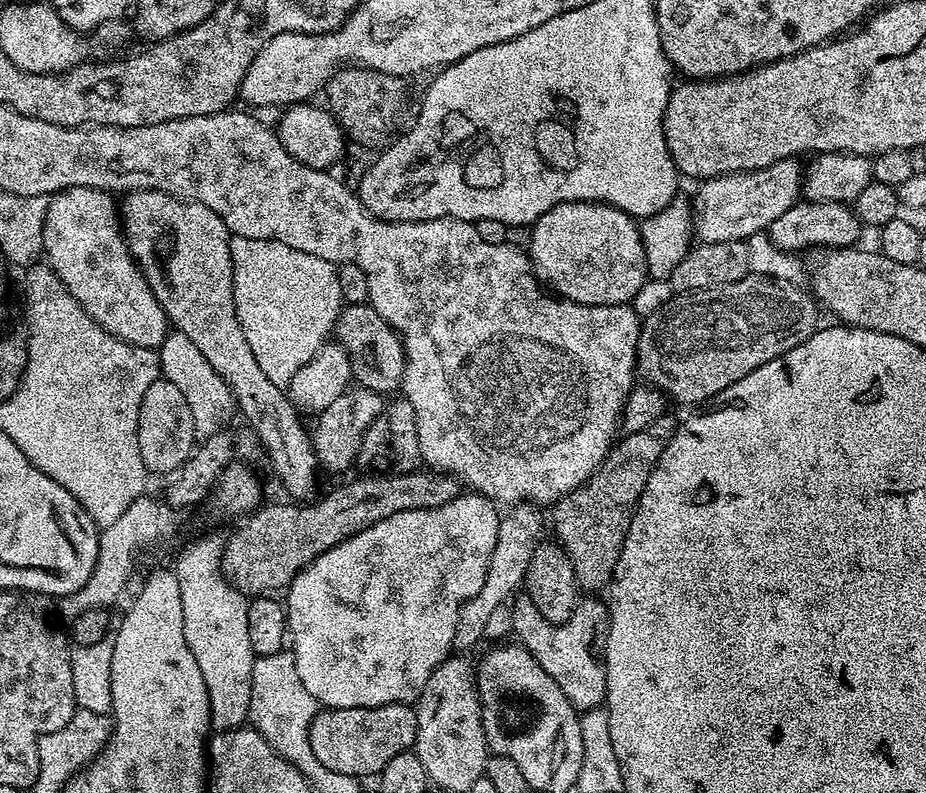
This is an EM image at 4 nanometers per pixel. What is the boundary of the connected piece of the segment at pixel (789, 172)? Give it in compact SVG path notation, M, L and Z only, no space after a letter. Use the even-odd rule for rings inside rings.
M779 160L770 166L762 166L758 170L749 172L732 172L728 176L714 176L703 181L704 184L696 192L694 200L694 236L697 241L705 244L714 242L734 242L742 240L747 242L751 236L763 232L774 222L774 218L782 218L790 206L794 206L802 196L804 187L804 172L801 161Z

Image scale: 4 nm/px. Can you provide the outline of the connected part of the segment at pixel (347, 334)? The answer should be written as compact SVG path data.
M350 304L341 311L336 319L334 329L335 339L348 351L349 356L359 358L364 356L364 380L363 387L376 393L388 394L401 387L404 382L404 342L400 333L395 332L374 310L372 305Z

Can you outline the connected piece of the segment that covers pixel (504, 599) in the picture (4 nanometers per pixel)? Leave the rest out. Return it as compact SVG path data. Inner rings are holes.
M525 502L509 507L501 515L498 538L494 542L494 554L490 556L486 582L482 586L482 590L478 590L478 594L474 594L474 598L470 598L460 607L458 626L454 632L454 645L457 649L468 650L464 648L474 647L483 638L484 631L487 630L492 615L499 610L500 604L507 605L513 599L517 589L523 585L526 570L530 570L530 562L542 543L540 535L544 532L546 516L545 513L543 516L540 512L543 511L537 505Z

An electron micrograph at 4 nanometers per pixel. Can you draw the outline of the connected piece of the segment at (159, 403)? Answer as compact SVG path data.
M163 378L156 380L150 390L146 390L146 398L142 398L142 406L138 410L138 450L142 454L142 462L149 473L175 473L191 457L197 447L198 437L194 414L190 414L190 402L186 402L182 390L174 386L174 382Z

